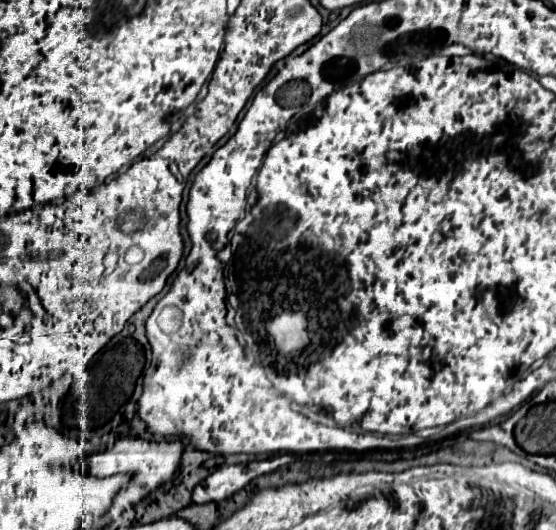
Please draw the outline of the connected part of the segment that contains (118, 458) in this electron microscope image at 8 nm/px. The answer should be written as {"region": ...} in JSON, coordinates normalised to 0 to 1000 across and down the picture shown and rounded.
{"region":[[[230,823],[230,826],[219,826],[216,834],[209,834],[191,853],[151,860],[144,868],[144,879],[180,902],[201,898],[212,891],[241,891],[237,909],[227,913],[227,925],[209,936],[205,955],[201,955],[201,958],[223,958],[219,951],[234,951],[234,947],[245,951],[259,936],[266,936],[270,928],[277,928],[288,913],[302,909],[320,891],[324,872],[327,872],[327,857],[331,857],[331,838],[324,830],[288,830],[284,834],[284,830],[259,830],[248,823]]]}

